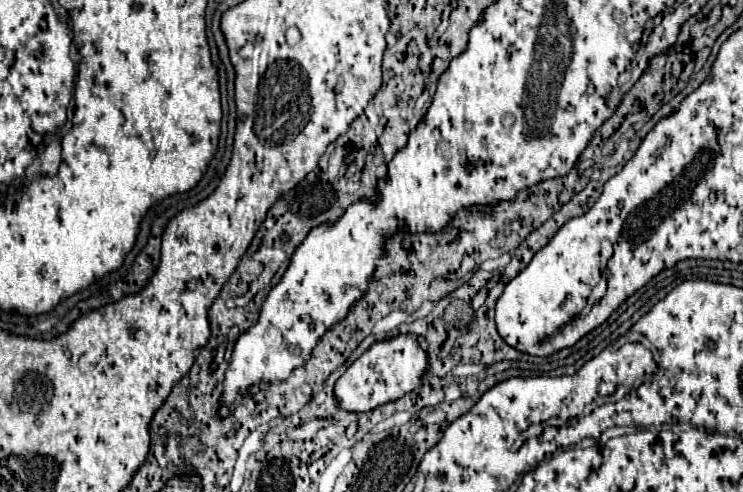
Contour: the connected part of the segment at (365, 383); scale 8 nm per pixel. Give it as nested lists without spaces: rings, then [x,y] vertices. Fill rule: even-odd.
[[[400,334],[392,340],[376,342],[368,348],[336,382],[336,398],[340,406],[350,412],[366,412],[396,400],[420,384],[420,376],[426,370],[426,350],[418,344],[414,334]]]

